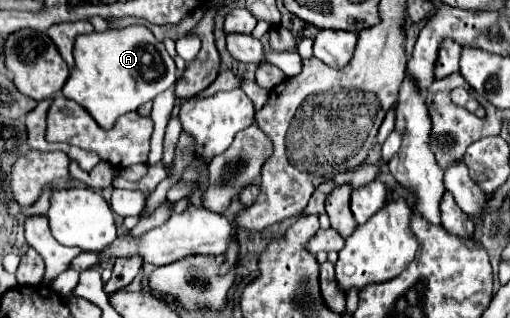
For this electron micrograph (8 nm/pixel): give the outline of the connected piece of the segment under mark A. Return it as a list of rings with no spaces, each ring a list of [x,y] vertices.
[[[127,26],[83,34],[75,40],[75,68],[63,86],[63,96],[81,104],[101,128],[113,128],[117,118],[151,102],[175,82],[175,62],[147,26]]]

